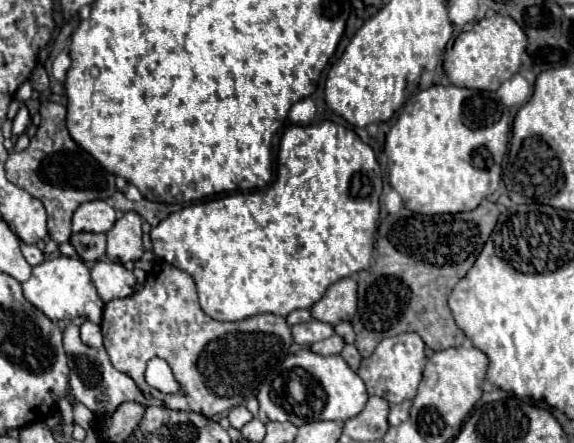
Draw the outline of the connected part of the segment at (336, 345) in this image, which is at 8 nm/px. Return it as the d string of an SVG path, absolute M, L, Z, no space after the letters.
M332 335L332 337L324 339L324 341L314 343L310 349L314 353L318 353L318 355L336 355L336 353L342 351L342 347L344 347L344 339L340 335Z

